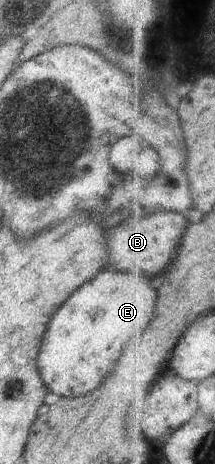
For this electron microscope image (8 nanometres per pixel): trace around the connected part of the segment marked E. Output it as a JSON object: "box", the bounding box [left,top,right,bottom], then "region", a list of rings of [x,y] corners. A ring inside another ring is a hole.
{"box":[39,271,159,397],"region":[[[101,271],[93,281],[77,289],[53,315],[43,335],[39,353],[39,373],[43,383],[57,395],[75,397],[89,393],[105,381],[119,359],[129,337],[145,335],[155,317],[159,293],[151,287],[147,275]]]}

